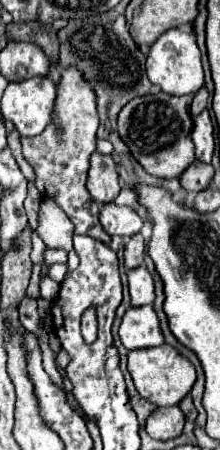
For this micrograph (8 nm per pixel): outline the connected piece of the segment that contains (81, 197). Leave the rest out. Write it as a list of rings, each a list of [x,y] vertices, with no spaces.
[[[72,67],[62,71],[62,81],[58,87],[56,101],[58,101],[56,103],[58,125],[64,129],[64,133],[58,135],[56,125],[50,123],[40,135],[22,139],[22,155],[36,173],[36,187],[42,193],[42,197],[56,199],[56,203],[66,211],[66,215],[74,223],[76,233],[92,235],[94,239],[110,243],[110,235],[102,231],[102,225],[98,221],[100,205],[92,201],[86,189],[90,155],[96,151],[96,129],[98,129],[96,95],[90,83],[86,83],[82,75]]]

